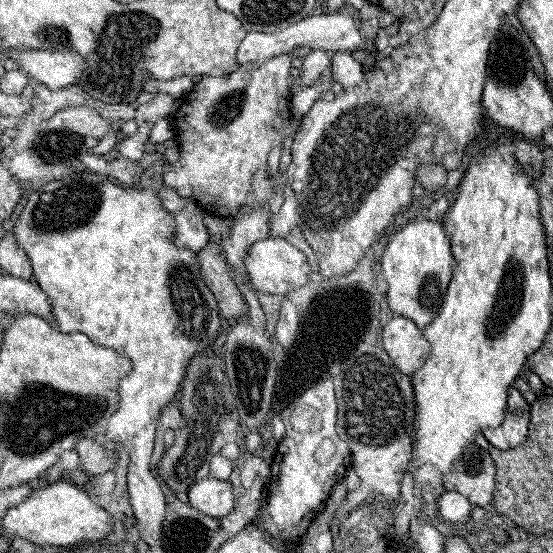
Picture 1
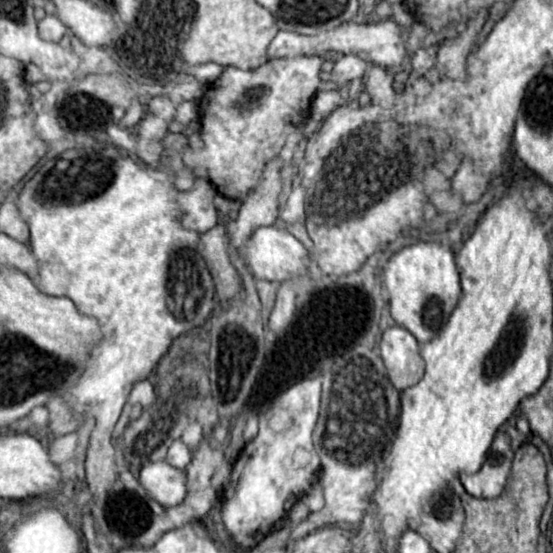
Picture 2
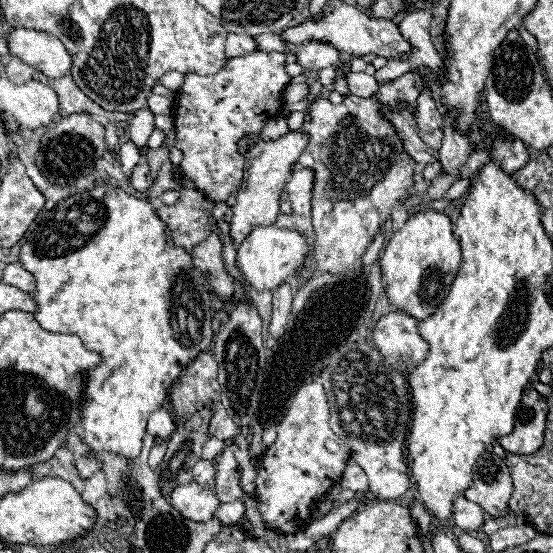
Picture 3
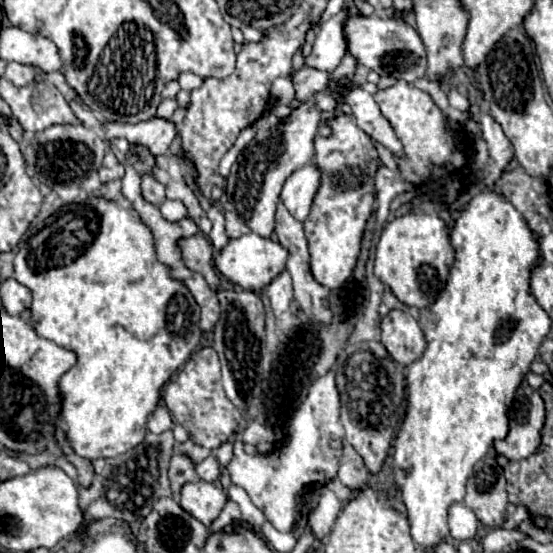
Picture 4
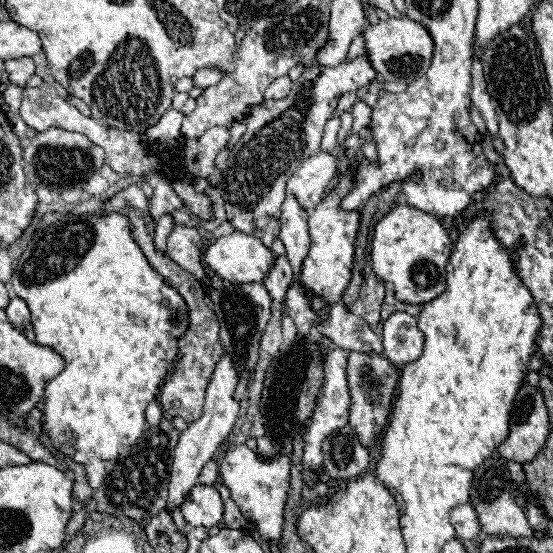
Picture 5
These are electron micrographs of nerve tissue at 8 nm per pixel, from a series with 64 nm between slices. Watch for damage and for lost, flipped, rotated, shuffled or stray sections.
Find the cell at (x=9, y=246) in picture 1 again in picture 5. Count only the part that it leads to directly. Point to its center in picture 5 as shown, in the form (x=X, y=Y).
(x=17, y=312)

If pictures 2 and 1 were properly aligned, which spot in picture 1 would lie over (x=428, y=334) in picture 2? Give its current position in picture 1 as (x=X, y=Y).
(x=427, y=315)

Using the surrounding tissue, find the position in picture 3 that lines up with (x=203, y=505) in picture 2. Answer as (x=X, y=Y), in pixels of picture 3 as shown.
(x=238, y=508)

